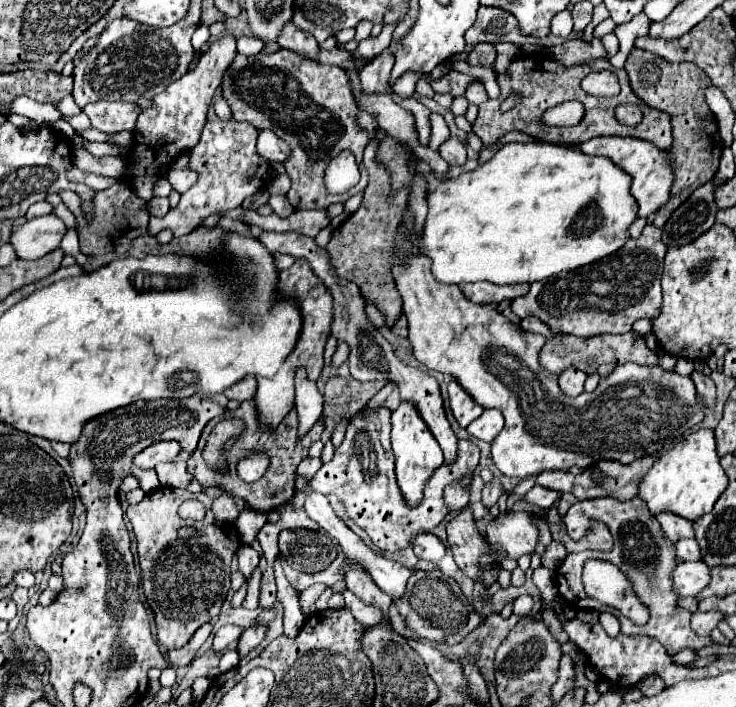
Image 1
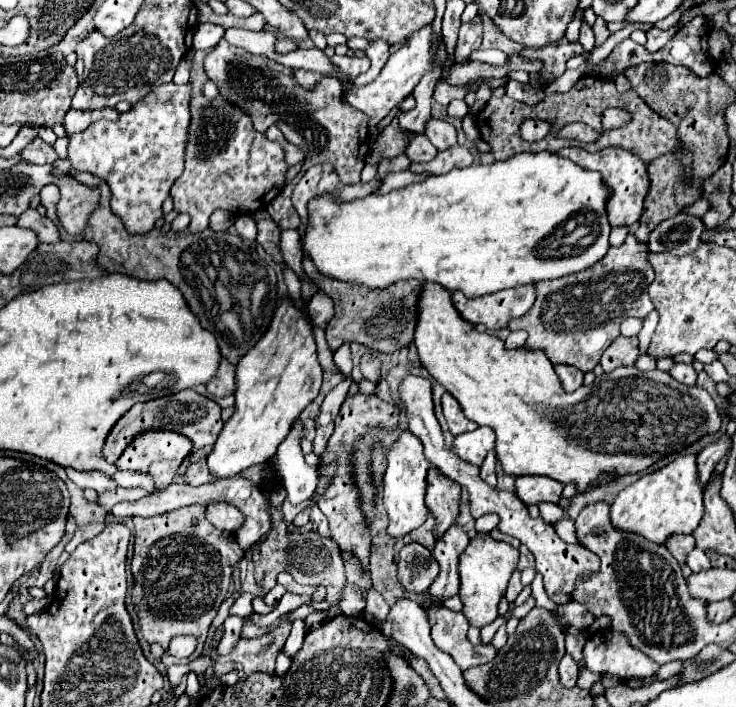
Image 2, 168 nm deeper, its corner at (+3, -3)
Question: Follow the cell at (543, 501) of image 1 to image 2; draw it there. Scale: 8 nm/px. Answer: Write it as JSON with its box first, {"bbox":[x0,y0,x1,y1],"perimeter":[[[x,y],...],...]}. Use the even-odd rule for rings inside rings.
{"bbox":[538,502,562,524],"perimeter":[[[540,502],[538,504],[540,508],[540,516],[550,522],[550,524],[556,524],[560,518],[562,518],[562,508],[558,504],[552,504],[552,502]]]}

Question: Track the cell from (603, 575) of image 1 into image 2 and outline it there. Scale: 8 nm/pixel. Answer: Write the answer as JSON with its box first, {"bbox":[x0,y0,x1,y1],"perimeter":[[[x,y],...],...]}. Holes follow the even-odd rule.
{"bbox":[584,632,656,680],"perimeter":[[[598,632],[584,644],[584,662],[588,670],[598,674],[614,674],[620,680],[646,678],[656,674],[656,662],[634,648],[624,632]]]}

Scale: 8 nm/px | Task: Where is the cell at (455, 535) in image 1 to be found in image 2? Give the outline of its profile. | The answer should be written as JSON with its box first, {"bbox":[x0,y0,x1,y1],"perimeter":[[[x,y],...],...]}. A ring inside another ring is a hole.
{"bbox":[426,468,460,540],"perimeter":[[[436,468],[428,470],[428,494],[426,506],[436,518],[434,538],[442,540],[450,526],[460,516],[460,486],[450,478],[444,478]]]}

